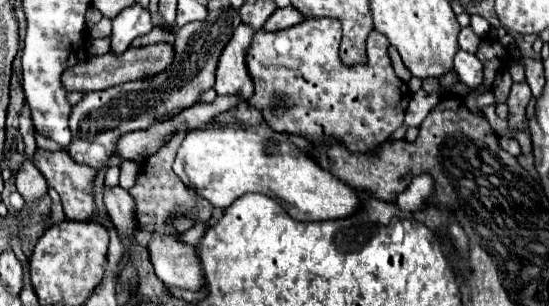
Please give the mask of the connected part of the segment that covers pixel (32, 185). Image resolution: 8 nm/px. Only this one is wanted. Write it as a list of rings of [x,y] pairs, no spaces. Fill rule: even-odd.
[[[24,161],[20,173],[16,175],[16,187],[26,203],[34,203],[38,197],[42,197],[48,191],[44,177],[40,177],[32,161]]]

